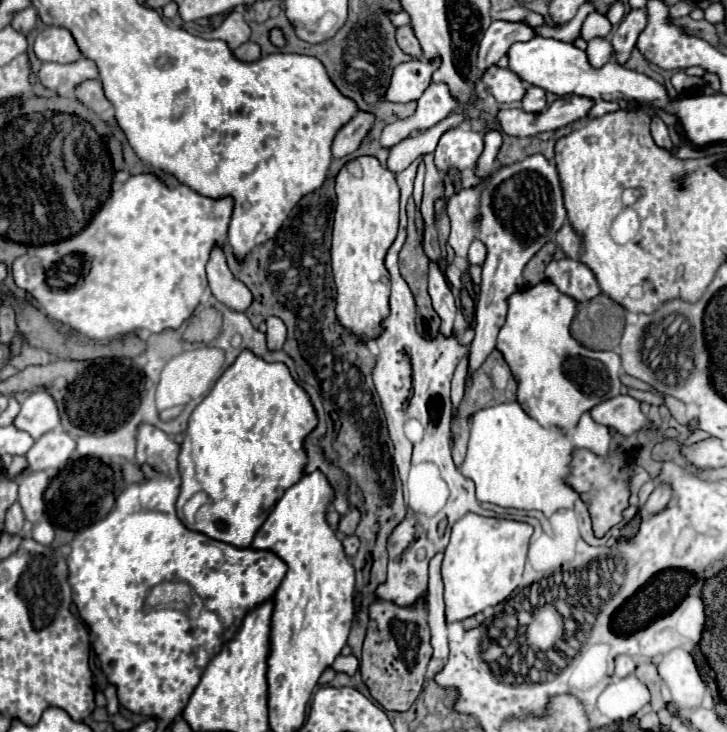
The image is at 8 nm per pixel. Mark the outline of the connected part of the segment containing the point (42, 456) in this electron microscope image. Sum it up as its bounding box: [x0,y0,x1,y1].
[26,431,76,473]

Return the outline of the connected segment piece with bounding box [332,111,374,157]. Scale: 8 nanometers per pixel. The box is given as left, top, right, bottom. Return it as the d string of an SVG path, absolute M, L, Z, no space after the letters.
M358 111L334 137L334 143L332 143L332 155L334 157L346 157L350 153L354 153L362 139L366 137L366 133L372 129L374 125L374 115L372 113L364 113L364 111Z

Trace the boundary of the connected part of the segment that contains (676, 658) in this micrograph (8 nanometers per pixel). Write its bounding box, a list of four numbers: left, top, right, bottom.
[658,649,706,709]

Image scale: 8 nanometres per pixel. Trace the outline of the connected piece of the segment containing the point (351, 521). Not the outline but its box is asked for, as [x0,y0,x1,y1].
[340,507,360,535]

